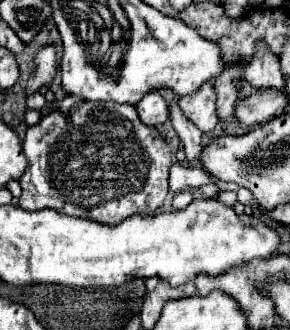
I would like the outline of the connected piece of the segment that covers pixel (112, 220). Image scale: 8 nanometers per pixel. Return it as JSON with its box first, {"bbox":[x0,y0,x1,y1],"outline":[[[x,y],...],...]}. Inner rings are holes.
{"bbox":[20,101,172,225],"outline":[[[82,101],[70,111],[52,111],[28,129],[24,153],[30,161],[20,179],[20,207],[26,211],[56,209],[66,215],[96,219],[106,225],[116,225],[134,213],[156,211],[168,195],[168,169],[172,153],[156,127],[148,127],[138,119],[136,107],[112,101]]]}

